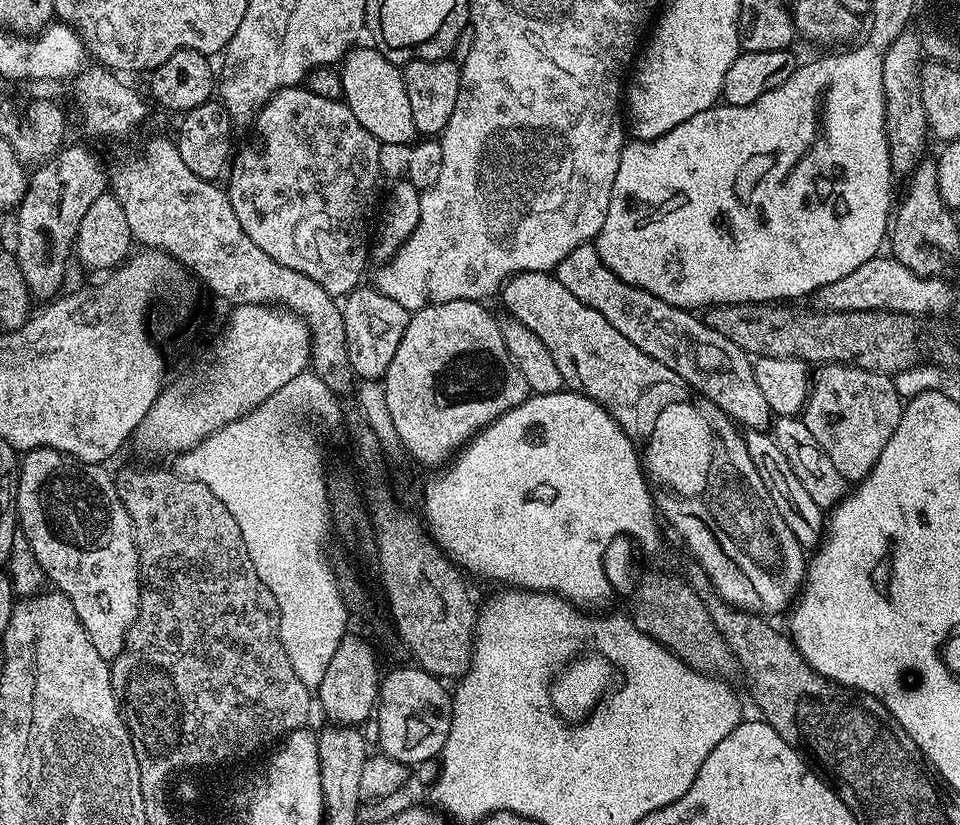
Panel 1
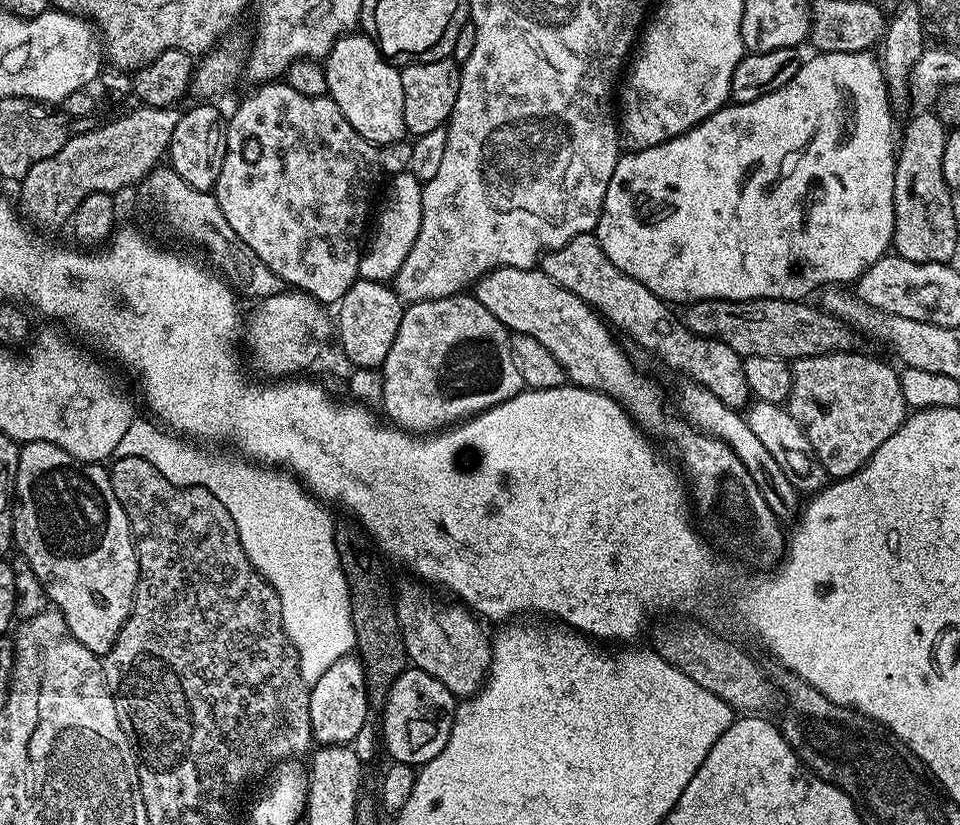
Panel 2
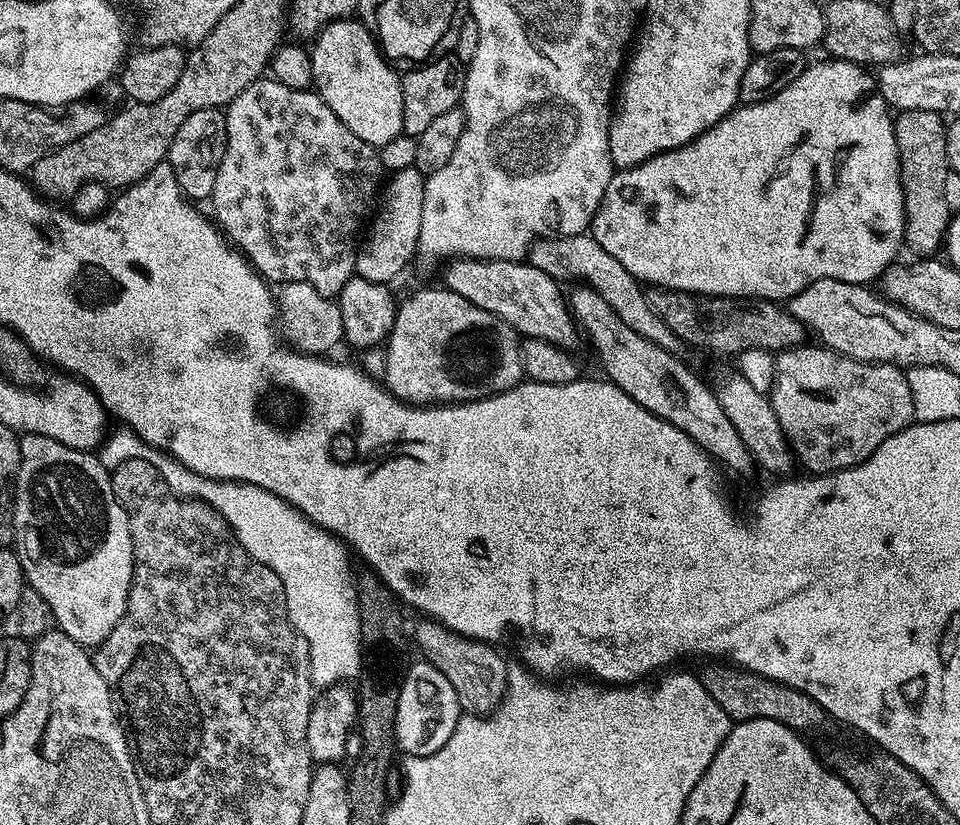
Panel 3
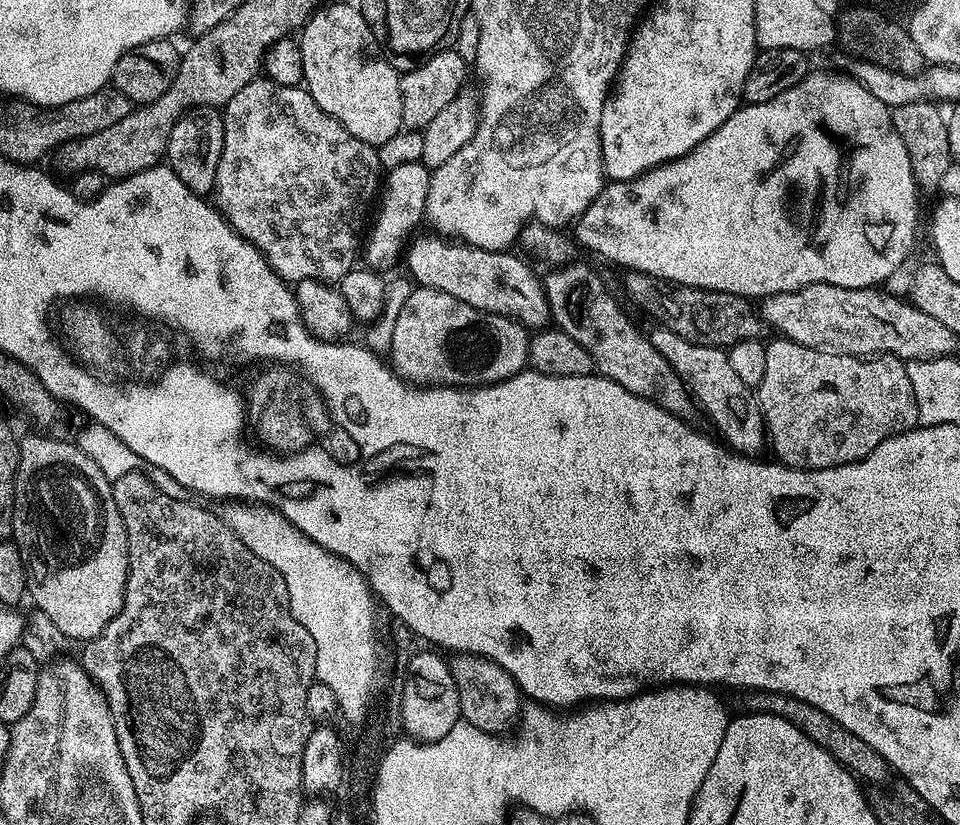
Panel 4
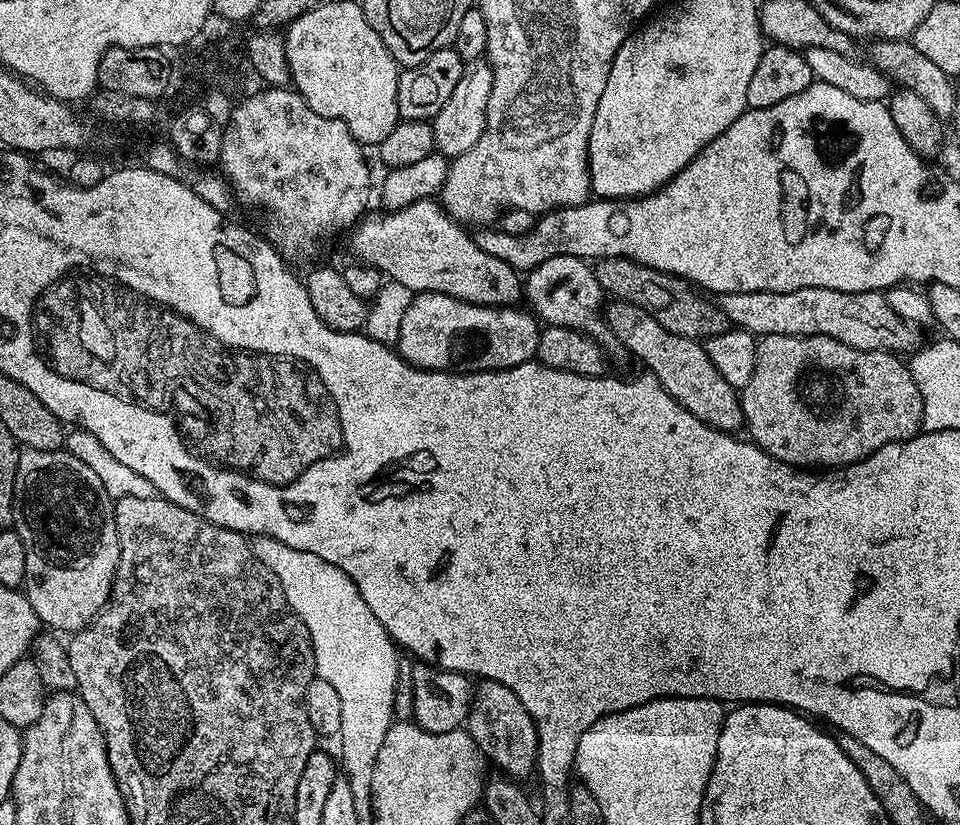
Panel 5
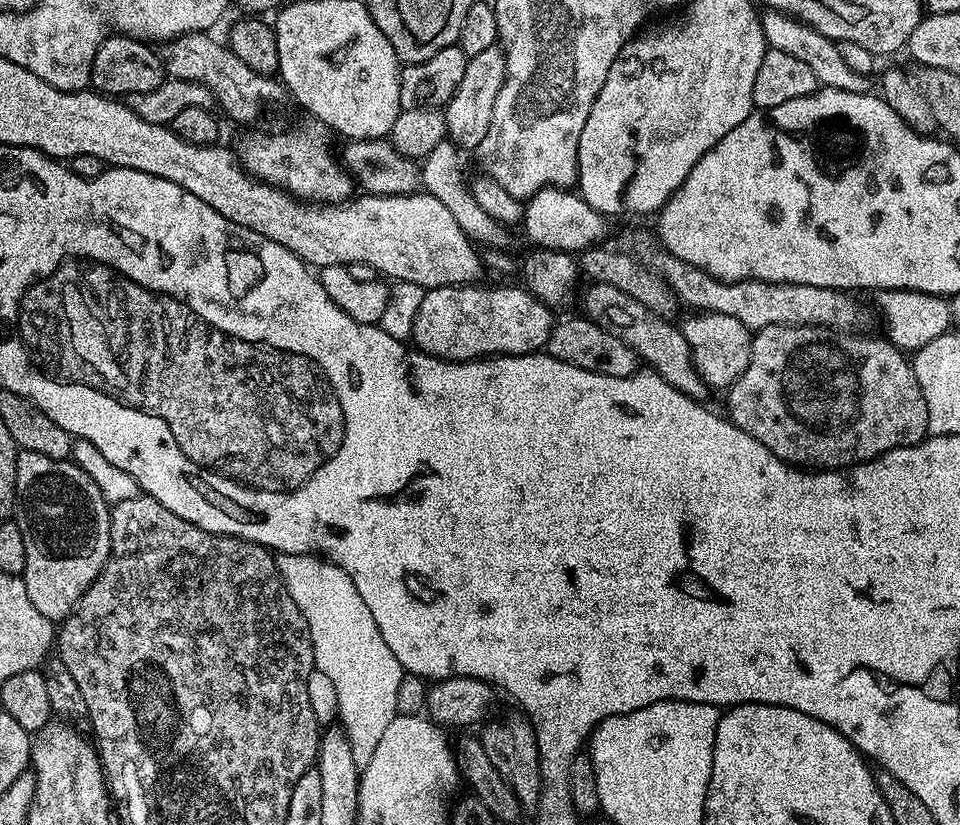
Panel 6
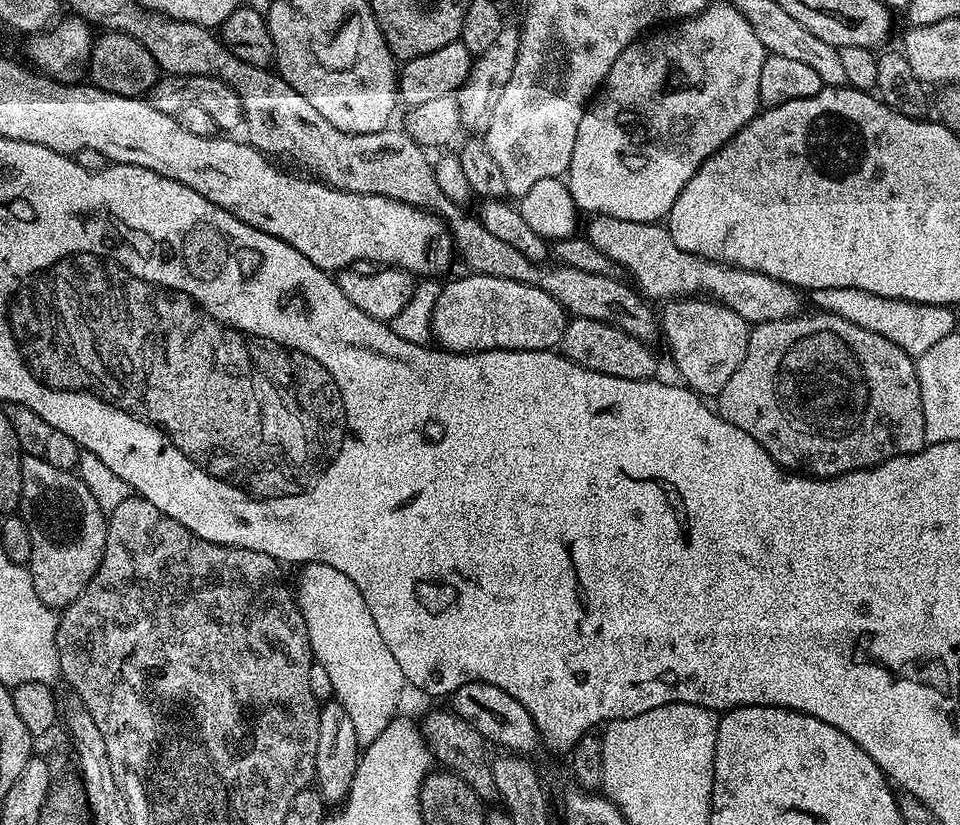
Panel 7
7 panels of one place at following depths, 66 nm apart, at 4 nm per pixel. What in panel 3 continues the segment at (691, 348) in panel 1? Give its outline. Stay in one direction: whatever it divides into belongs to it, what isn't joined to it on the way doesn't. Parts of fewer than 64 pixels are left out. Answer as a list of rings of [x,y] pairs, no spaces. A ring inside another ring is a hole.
[[[590,234],[538,238],[532,243],[526,260],[551,280],[576,280],[572,282],[579,282],[602,294],[602,298],[606,298],[606,306],[610,306],[610,310],[614,310],[614,314],[618,314],[618,318],[622,318],[630,330],[642,334],[642,338],[669,350],[677,347],[678,341],[670,326],[666,326],[666,322],[662,322],[660,315],[648,305],[648,293],[641,281],[635,280],[624,269],[622,262],[618,262],[618,258],[613,258],[606,250],[602,250],[602,246],[598,246]]]

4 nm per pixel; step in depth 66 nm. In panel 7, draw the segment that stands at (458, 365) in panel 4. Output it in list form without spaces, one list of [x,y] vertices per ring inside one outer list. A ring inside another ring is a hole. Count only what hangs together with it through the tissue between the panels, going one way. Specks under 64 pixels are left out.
[[[467,274],[440,288],[432,311],[432,334],[441,349],[450,352],[489,352],[490,350],[534,350],[546,352],[555,349],[568,326],[569,313],[553,296],[533,284],[514,282],[510,278]]]

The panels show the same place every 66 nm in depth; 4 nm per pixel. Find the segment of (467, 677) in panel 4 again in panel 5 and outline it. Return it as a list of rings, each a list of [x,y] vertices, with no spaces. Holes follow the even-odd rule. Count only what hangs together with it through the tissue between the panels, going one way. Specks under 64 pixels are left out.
[[[480,680],[479,683],[475,685],[474,699],[468,709],[466,730],[471,734],[472,741],[476,744],[476,747],[480,749],[481,753],[483,753],[491,763],[493,760],[493,762],[501,768],[497,769],[507,777],[520,778],[518,776],[533,775],[533,773],[536,772],[536,751],[538,750],[536,723],[530,718],[526,706],[522,706],[522,702],[518,702],[518,694],[514,694],[514,690],[502,686],[502,682]]]

